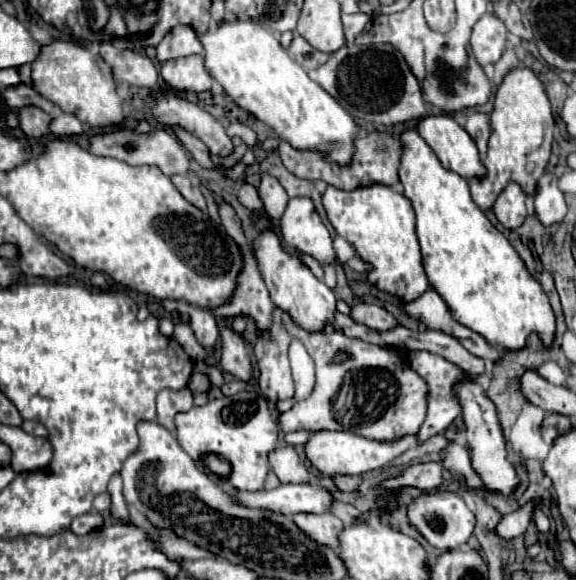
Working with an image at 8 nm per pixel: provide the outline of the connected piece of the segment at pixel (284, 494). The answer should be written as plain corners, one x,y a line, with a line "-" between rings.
281,484
275,490
237,492
237,496
249,508
271,508
273,512
283,512
289,516
297,512
323,514
329,512
335,502
335,496
329,490
309,484

